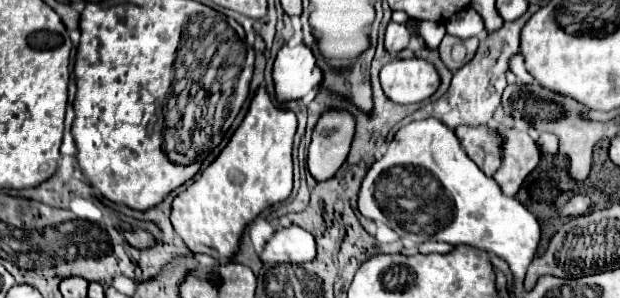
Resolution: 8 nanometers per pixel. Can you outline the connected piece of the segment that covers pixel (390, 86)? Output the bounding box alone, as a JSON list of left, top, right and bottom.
[381,59,439,103]

